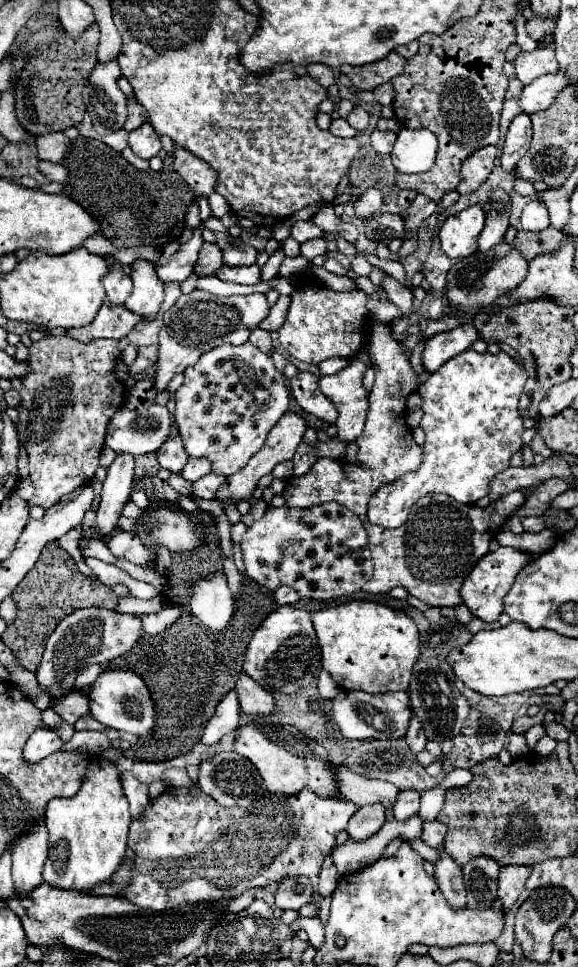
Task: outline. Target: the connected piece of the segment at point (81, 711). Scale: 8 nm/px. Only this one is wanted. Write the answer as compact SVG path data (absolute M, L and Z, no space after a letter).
M69 693L69 697L65 697L65 701L61 701L61 705L57 705L55 709L57 715L63 717L63 721L67 721L69 725L75 725L75 721L83 715L89 713L89 699L83 693Z

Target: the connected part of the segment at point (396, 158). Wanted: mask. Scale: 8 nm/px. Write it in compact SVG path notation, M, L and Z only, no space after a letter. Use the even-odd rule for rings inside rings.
M399 129L391 153L393 165L401 173L425 173L433 167L437 153L437 137L429 129Z

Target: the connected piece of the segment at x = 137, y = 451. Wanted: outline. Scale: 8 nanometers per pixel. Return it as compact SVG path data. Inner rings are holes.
M153 403L147 415L119 409L109 421L105 445L115 453L133 453L135 457L155 453L167 441L171 423L171 411L159 403Z

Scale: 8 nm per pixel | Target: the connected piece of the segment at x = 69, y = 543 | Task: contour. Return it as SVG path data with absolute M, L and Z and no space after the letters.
M76 527L67 532L63 537L56 540L59 547L64 548L75 560L75 563L84 575L97 578L92 570L84 562L84 558L79 551L79 541L81 539L81 527Z

